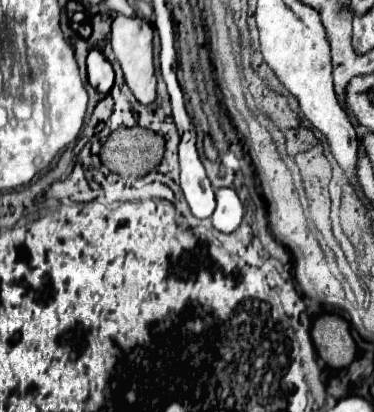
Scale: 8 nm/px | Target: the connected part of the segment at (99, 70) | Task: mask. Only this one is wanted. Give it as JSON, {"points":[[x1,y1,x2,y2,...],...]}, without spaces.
{"points":[[90,49,88,53,88,81,100,93,108,93,114,83,114,69,112,63,104,57,100,49]]}

